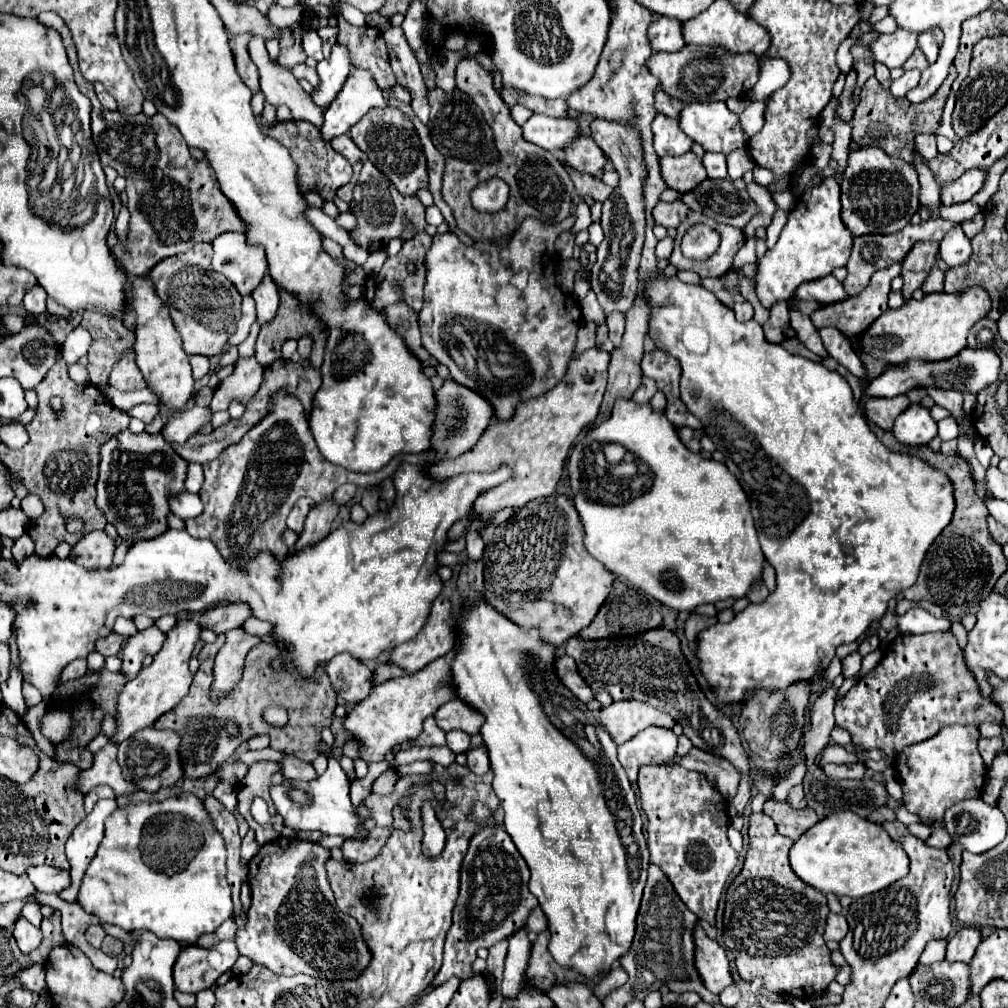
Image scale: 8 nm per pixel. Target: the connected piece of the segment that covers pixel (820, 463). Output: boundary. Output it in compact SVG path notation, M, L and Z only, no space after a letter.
M658 272L654 278L642 282L642 292L648 298L650 304L650 320L648 320L648 336L654 340L658 350L664 350L666 354L674 356L682 364L682 380L680 380L680 392L682 400L688 406L688 410L702 420L704 434L712 438L712 442L718 446L718 452L726 456L728 470L740 480L748 500L750 510L756 522L758 540L764 552L764 558L768 564L776 570L778 586L776 590L760 604L746 606L742 612L734 616L728 624L714 624L700 632L694 654L700 664L700 672L706 678L708 686L716 692L716 698L720 704L742 704L746 700L746 692L764 688L768 692L776 692L782 688L792 686L800 680L812 680L820 670L826 670L832 662L836 648L840 644L854 642L858 636L864 634L864 630L870 626L872 620L880 620L886 612L888 600L894 598L898 592L908 588L912 580L916 580L916 572L920 570L920 560L924 558L924 552L928 550L928 544L948 526L948 520L952 520L952 482L942 474L936 472L936 468L928 468L928 464L920 464L920 460L908 456L908 454L896 454L890 452L876 434L868 428L868 422L862 414L862 408L852 398L852 390L848 382L838 374L824 368L820 362L812 362L808 358L790 354L780 344L772 344L764 338L762 326L758 322L738 322L734 318L734 312L724 306L712 292L698 284L684 284L678 280L678 276L664 276Z

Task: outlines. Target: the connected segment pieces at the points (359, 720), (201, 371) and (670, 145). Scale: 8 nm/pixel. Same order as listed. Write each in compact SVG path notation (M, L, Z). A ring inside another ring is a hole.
M450 652L446 658L434 660L428 664L428 668L416 672L416 676L400 676L390 678L382 684L378 684L372 690L372 696L360 704L356 704L348 716L344 718L344 730L360 742L360 758L366 762L382 762L386 752L390 752L396 744L412 742L420 734L424 718L432 716L436 708L452 700L452 688L444 686L448 680L448 668L454 652Z
M190 356L190 364L192 364L192 372L196 380L200 380L202 376L210 372L210 362L206 356Z
M656 114L652 122L654 132L654 150L658 156L680 156L692 148L692 140L678 130L678 120L668 120L666 116Z

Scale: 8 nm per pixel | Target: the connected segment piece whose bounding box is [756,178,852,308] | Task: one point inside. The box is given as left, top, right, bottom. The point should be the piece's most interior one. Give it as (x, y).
(814, 242)

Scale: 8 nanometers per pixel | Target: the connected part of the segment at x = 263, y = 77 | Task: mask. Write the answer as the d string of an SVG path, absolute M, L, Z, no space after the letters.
M250 40L248 52L252 62L260 72L260 88L266 96L266 102L278 108L286 104L294 116L294 120L304 120L314 124L318 130L324 124L324 108L314 104L312 96L302 90L292 72L280 64L276 64L264 46L264 40Z

